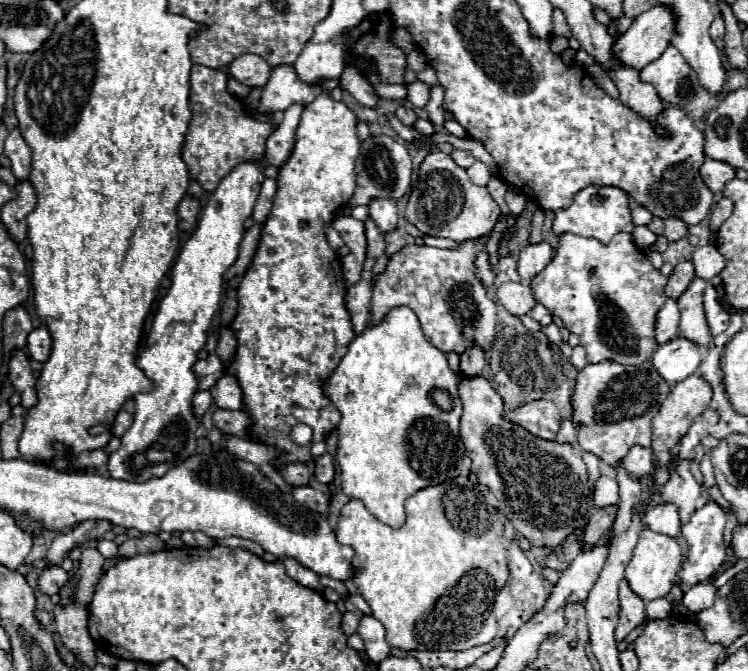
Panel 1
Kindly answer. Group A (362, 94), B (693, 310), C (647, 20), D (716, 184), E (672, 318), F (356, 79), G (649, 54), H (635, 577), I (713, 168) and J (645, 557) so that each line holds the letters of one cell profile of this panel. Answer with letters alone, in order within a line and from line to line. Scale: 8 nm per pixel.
A F
B
C G
D I
E
H J

